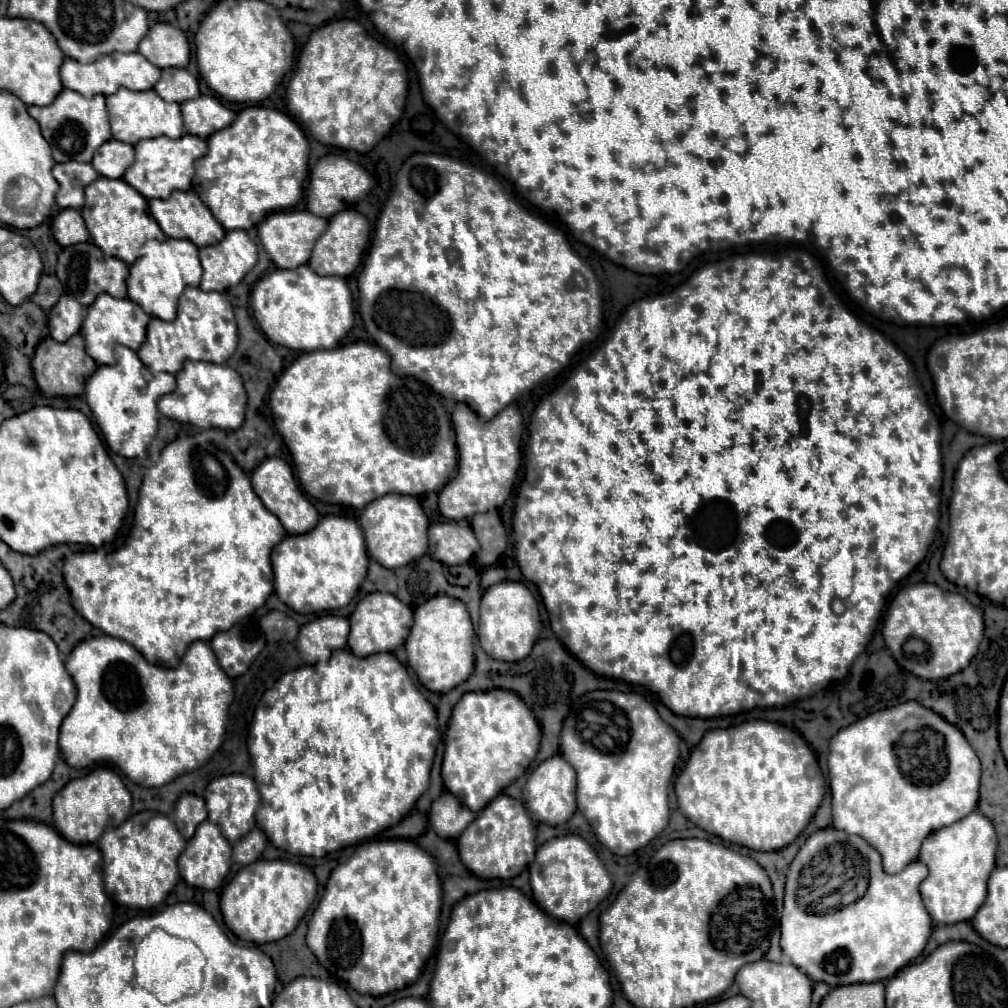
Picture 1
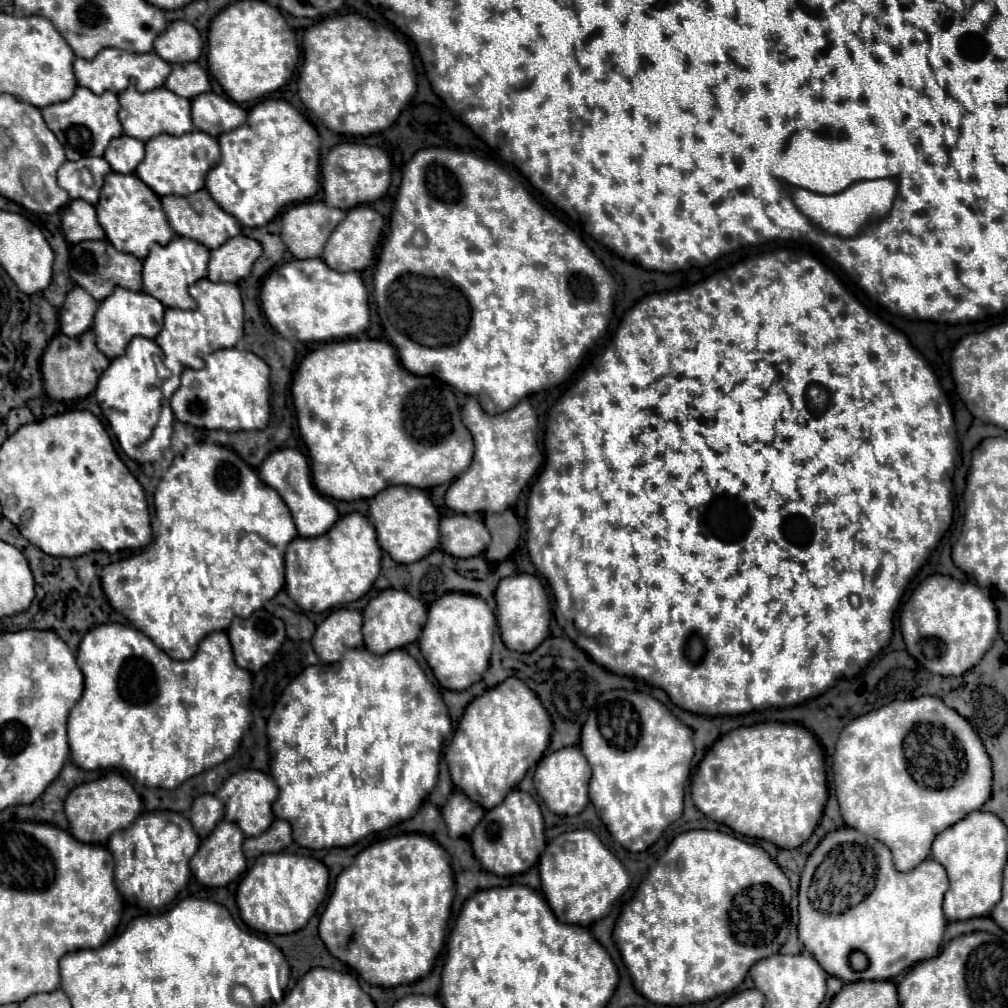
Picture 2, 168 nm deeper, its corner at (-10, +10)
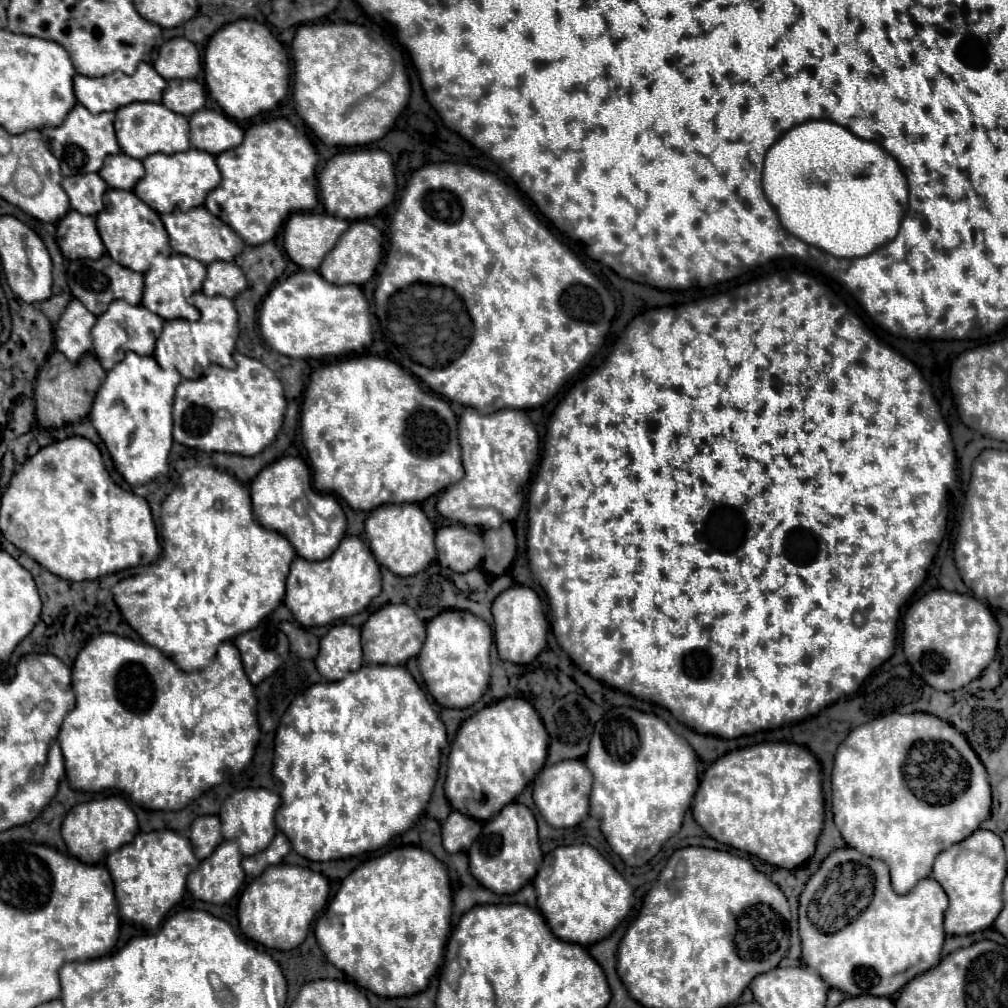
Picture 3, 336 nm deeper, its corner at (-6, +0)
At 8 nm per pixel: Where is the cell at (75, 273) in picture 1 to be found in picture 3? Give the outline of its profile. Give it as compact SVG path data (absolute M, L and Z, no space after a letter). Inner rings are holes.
M103 255L101 259L77 259L69 263L67 269L67 277L69 277L69 287L75 299L79 299L93 315L101 315L105 311L105 307L113 301L113 299L123 299L131 305L139 305L141 303L141 293L143 293L143 275L137 271L131 271L127 267L121 267L119 263L115 263L113 259L109 259L109 255Z

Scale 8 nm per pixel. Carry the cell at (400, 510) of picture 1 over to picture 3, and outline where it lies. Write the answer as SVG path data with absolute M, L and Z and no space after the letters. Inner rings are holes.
M415 503L381 505L373 509L365 521L365 533L377 563L399 577L419 573L435 559L435 529L423 509Z

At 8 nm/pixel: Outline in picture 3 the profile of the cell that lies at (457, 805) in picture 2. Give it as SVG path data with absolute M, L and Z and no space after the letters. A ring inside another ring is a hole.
M451 811L449 817L441 823L443 833L443 847L449 853L469 851L473 839L479 835L481 823L469 815L463 815L459 811Z

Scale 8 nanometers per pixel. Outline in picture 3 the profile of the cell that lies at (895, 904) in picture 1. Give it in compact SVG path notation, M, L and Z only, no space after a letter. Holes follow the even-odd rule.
M873 859L873 875L877 875L877 891L873 891L873 903L869 903L869 911L861 911L861 915L857 915L857 919L853 919L845 931L837 931L837 935L821 935L817 927L809 927L809 919L805 919L809 887L805 887L799 897L799 937L803 947L803 961L809 969L817 971L829 987L839 989L851 997L891 997L893 993L901 991L909 979L939 963L945 941L943 913L947 909L947 895L933 877L921 879L913 891L897 895L891 889L889 869L881 859ZM859 967L873 969L877 975L877 985L861 989L857 983L853 983L851 977Z

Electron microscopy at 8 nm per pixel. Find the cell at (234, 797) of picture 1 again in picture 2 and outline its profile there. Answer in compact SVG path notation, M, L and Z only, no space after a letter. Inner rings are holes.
M245 769L245 771L231 775L215 795L225 805L225 821L233 821L245 833L245 837L257 837L257 835L265 833L273 823L271 805L275 803L277 793L279 793L279 789L277 789L275 781L271 779L271 775L253 771L253 769Z

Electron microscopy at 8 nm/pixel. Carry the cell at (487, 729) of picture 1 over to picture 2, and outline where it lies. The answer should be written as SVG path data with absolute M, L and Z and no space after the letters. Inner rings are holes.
M509 677L501 685L489 689L467 705L461 723L454 732L453 741L445 751L445 761L449 765L453 785L463 791L471 801L477 801L483 809L497 807L505 799L505 795L525 777L527 769L543 757L549 745L549 733L551 719L539 697L523 681L519 681L517 677Z

